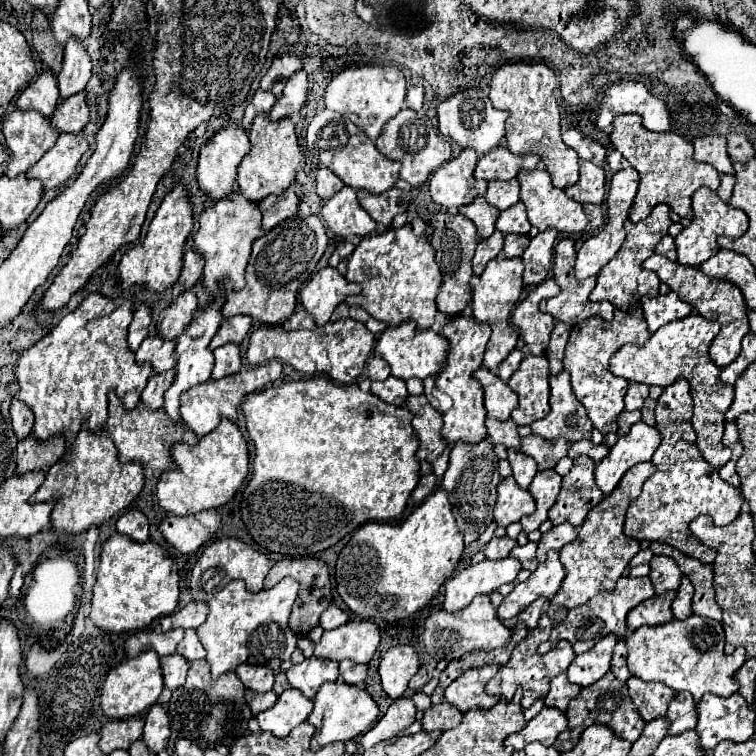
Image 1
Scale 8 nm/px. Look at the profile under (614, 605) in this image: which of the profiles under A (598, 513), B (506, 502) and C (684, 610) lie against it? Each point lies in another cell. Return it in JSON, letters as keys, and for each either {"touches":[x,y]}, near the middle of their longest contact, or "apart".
{"A":{"touches":[597,595]},"B":"apart","C":"apart"}

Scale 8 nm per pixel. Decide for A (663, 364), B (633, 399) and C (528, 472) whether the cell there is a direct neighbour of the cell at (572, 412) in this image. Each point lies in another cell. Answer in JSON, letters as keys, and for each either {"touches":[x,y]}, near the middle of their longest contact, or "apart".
{"A":"apart","B":"apart","C":"apart"}

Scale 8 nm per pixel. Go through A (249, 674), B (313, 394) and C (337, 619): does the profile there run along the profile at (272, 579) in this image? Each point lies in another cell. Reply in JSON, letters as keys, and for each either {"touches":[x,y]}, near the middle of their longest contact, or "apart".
{"A":"apart","B":{"touches":[300,557]},"C":{"touches":[322,612]}}

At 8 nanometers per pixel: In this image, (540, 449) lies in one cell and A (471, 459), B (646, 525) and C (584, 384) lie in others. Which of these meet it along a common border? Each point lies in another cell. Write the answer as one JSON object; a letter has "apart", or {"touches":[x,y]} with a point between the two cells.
{"A":"apart","B":"apart","C":"apart"}

